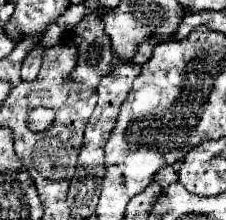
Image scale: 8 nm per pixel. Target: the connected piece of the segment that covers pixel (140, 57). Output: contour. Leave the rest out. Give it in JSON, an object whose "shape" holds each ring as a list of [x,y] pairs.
{"shape":[[[151,37],[151,39],[143,41],[143,43],[137,47],[135,55],[133,55],[133,63],[137,63],[137,65],[147,63],[147,61],[151,59],[151,55],[153,55],[153,49],[155,49],[159,43],[161,43],[159,37]]]}

